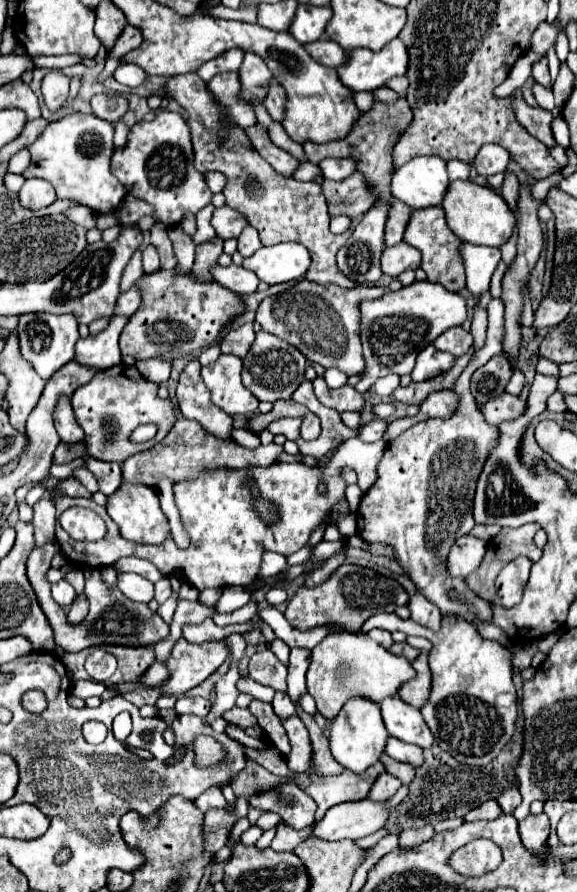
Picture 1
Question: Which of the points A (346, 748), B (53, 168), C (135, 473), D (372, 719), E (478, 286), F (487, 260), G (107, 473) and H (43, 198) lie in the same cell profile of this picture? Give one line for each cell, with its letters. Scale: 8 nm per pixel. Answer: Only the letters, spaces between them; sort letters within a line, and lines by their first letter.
A D
B
C
E F
G
H

